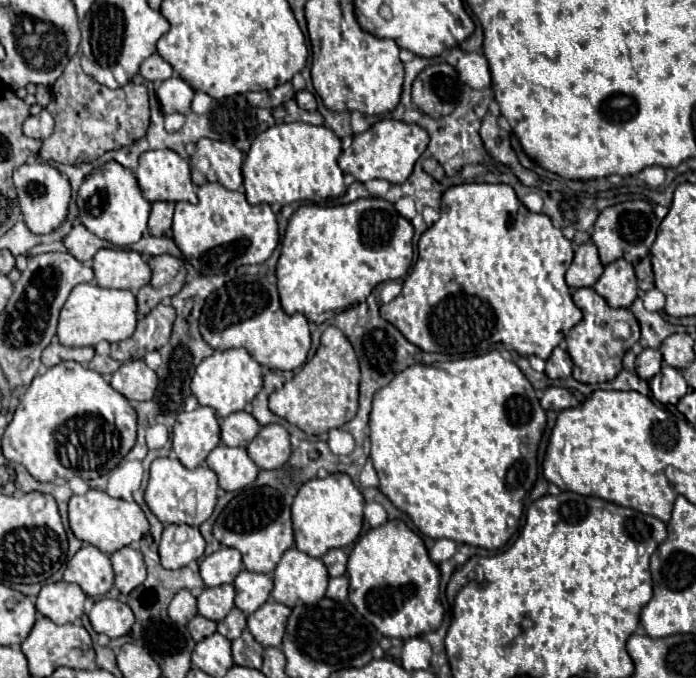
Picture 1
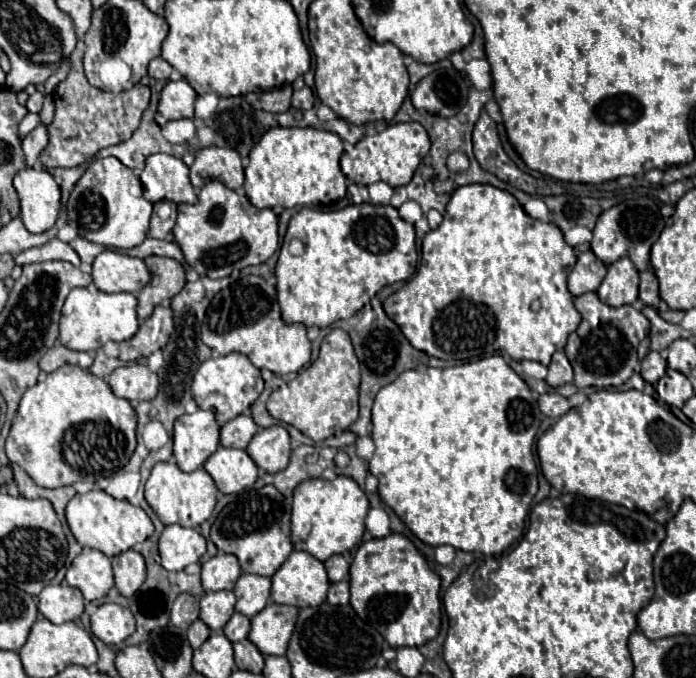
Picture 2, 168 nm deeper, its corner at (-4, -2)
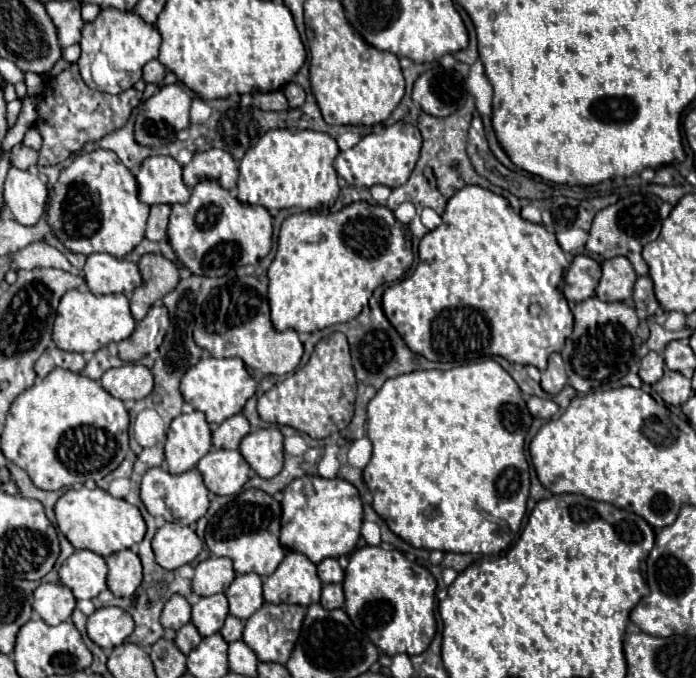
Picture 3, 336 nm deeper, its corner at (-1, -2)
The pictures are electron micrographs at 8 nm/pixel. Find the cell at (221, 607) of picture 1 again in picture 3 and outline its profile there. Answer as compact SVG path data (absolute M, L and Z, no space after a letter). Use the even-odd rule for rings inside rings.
M214 594L200 598L192 606L192 624L200 632L200 636L212 636L220 630L228 616L228 600L224 594Z

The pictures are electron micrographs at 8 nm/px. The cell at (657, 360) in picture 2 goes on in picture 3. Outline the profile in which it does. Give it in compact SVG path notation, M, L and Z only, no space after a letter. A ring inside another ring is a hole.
M648 352L642 362L640 362L640 372L638 376L642 378L642 382L646 384L654 384L656 380L662 378L664 372L664 358L658 352Z

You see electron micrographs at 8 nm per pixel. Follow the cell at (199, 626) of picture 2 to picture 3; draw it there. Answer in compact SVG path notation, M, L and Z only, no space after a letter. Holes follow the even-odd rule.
M184 624L178 632L176 632L176 638L174 638L174 644L178 646L178 650L182 654L188 654L192 648L196 648L200 644L202 636L198 634L196 626L194 624Z

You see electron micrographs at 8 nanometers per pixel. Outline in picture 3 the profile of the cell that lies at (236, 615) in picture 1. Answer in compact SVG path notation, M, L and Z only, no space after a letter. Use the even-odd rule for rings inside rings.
M228 616L220 634L226 642L236 642L242 638L242 630L244 630L244 622L240 618L234 618L234 616Z

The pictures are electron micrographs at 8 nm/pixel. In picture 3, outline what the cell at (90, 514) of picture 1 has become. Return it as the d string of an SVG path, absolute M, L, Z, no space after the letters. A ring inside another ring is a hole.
M86 486L78 490L70 488L56 502L54 514L60 532L68 538L68 542L74 548L88 548L100 556L110 556L114 552L130 548L132 544L138 544L146 532L146 524L142 520L140 510L128 504L126 500L112 498L102 488L94 488L94 490L88 490Z

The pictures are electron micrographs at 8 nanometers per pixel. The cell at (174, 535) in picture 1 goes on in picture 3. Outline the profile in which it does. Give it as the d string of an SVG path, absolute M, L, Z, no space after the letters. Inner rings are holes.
M166 522L152 538L156 562L166 570L190 564L202 550L202 540L188 526Z

